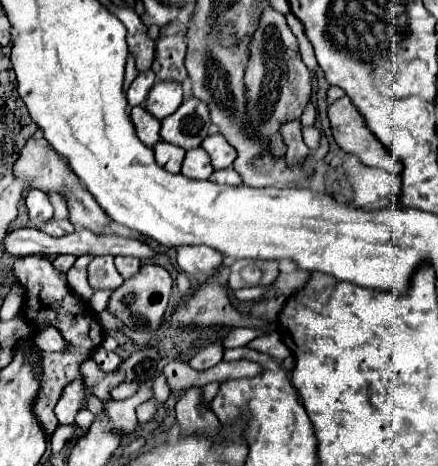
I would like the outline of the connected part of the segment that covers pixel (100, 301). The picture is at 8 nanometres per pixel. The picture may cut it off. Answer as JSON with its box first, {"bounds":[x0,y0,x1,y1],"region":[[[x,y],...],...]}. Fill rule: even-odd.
{"bounds":[89,289,113,313],"region":[[[106,289],[94,292],[89,302],[95,313],[105,310],[108,304],[108,298],[110,298],[110,292],[113,292],[113,290]]]}

